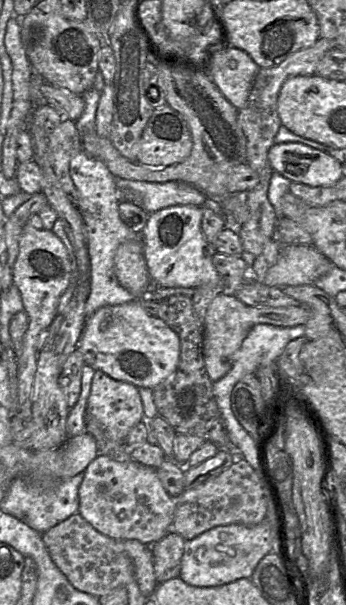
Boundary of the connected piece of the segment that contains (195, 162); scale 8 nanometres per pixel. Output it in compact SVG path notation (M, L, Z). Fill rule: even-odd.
M151 42L147 50L148 61L154 66L154 72L158 76L158 86L163 89L167 104L179 112L188 125L192 137L190 156L180 163L167 167L143 165L123 157L109 138L98 136L95 130L81 134L82 151L89 157L104 162L115 178L155 183L179 181L195 185L212 173L226 172L232 166L245 164L247 140L238 124L239 110L224 97L210 78L206 60L199 61L163 52Z

